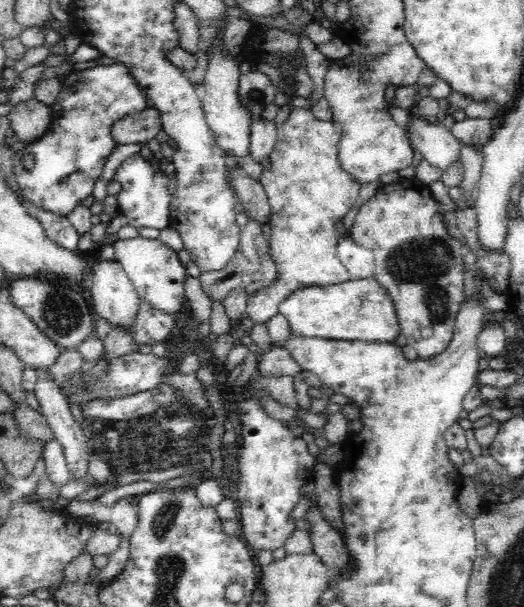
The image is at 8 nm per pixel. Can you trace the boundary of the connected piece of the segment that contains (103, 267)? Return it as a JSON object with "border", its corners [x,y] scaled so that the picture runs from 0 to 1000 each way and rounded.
{"border":[[[183,428],[170,453],[172,491],[179,514],[214,535],[229,535],[250,549],[265,488],[237,446],[216,428]]]}

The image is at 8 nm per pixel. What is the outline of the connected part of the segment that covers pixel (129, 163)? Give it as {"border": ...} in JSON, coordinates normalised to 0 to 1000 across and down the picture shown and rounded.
{"border":[[[261,252],[233,267],[216,295],[229,300],[235,308],[233,315],[221,321],[227,351],[240,354],[248,372],[258,372],[261,377],[282,372],[302,379],[323,372],[324,333],[338,310],[334,293],[321,293],[309,280],[302,280],[302,273],[294,280],[294,273],[277,264],[271,254]]]}

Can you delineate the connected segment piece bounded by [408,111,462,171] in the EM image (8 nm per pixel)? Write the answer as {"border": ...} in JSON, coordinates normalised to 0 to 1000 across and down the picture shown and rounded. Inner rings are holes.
{"border":[[[784,183],[779,204],[779,226],[790,249],[809,255],[813,270],[836,275],[845,282],[878,260],[882,237],[845,204],[821,204],[807,193]]]}

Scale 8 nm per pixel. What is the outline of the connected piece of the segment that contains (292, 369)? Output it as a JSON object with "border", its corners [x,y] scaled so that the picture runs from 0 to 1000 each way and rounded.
{"border":[[[519,570],[511,580],[492,580],[490,606],[492,613],[508,621],[523,618],[559,621],[567,613],[576,613],[574,603],[557,590],[553,580],[534,570]]]}

